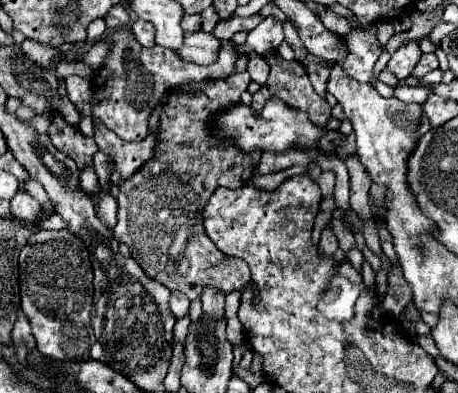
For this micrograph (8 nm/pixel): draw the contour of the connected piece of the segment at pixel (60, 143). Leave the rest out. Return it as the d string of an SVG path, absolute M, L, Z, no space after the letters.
M58 113L48 127L48 135L52 145L64 153L66 157L72 157L78 165L78 173L82 173L86 167L92 167L92 157L98 151L98 145L92 141L92 137L86 137L78 127L70 125L62 113Z

